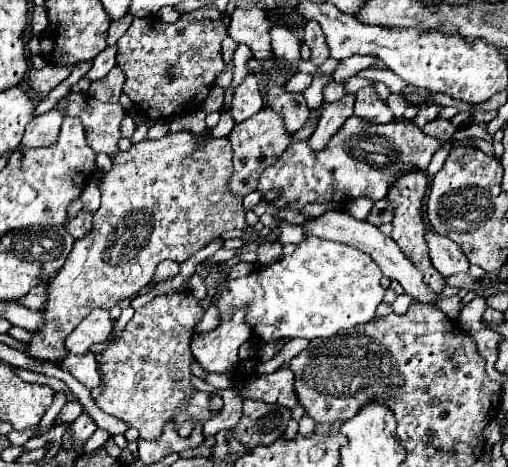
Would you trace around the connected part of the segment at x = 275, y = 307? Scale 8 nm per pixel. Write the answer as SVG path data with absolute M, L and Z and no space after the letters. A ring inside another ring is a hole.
M305 235L305 241L287 257L273 265L255 267L249 275L227 279L219 289L219 323L229 321L237 309L247 309L245 323L251 327L251 337L261 343L271 343L287 337L331 337L339 331L353 329L375 317L377 305L383 301L381 269L363 251Z

